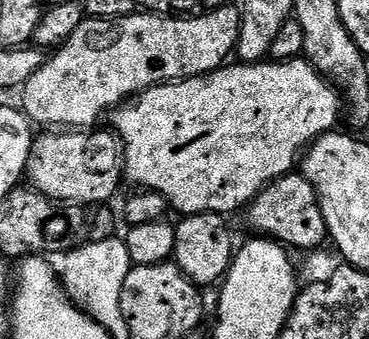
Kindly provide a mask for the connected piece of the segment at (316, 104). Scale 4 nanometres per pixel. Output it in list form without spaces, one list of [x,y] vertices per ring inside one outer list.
[[[304,59],[229,63],[202,77],[152,85],[122,104],[112,117],[112,128],[125,150],[125,177],[137,184],[134,186],[161,193],[181,215],[230,215],[236,209],[244,210],[272,181],[284,173],[294,172],[296,165],[293,164],[296,161],[298,164],[309,146],[318,137],[338,128],[337,120],[343,117],[343,97]]]

